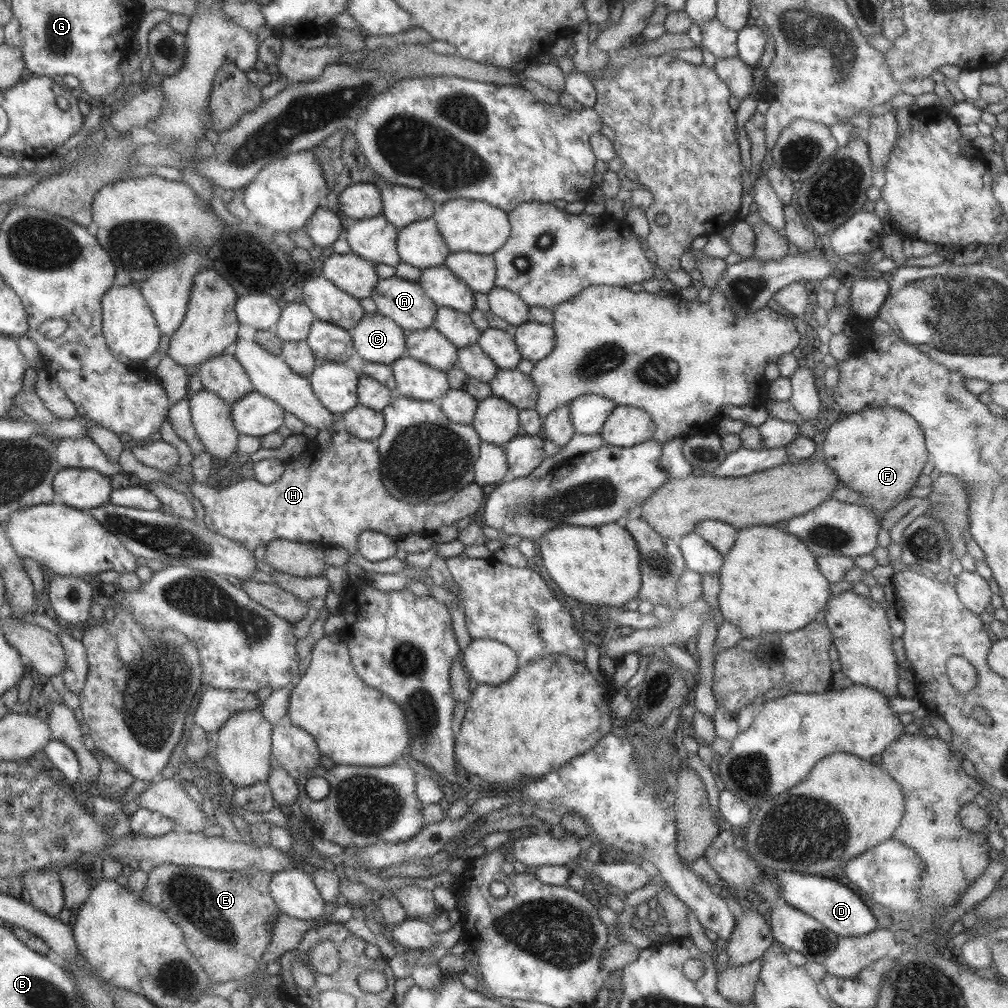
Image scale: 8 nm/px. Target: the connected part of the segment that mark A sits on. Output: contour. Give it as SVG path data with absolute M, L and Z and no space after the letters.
M397 276L378 279L370 297L377 313L390 318L405 332L431 327L438 308L416 281Z

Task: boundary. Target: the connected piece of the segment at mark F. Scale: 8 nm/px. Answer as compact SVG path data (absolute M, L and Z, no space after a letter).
M878 406L841 415L831 424L824 436L822 456L826 467L835 473L839 484L858 492L858 496L863 500L862 505L873 511L879 523L885 512L905 499L907 492L915 486L921 468L929 460L921 427L913 417L892 406Z

